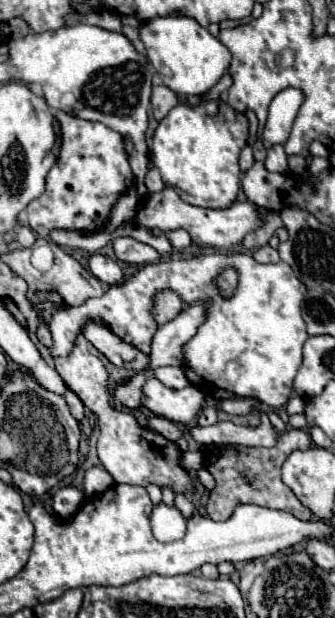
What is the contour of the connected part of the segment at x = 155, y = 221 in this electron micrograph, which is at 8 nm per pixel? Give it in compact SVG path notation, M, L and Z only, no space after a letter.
M164 188L158 194L150 194L150 200L146 202L146 206L140 206L138 216L136 216L136 224L144 226L144 228L160 228L160 230L184 228L192 236L194 244L224 250L224 248L230 248L230 246L242 242L242 238L248 232L258 230L266 222L268 214L270 214L270 210L260 208L252 202L234 202L226 210L210 210L210 208L190 206L184 200L180 200L180 196L172 188Z

